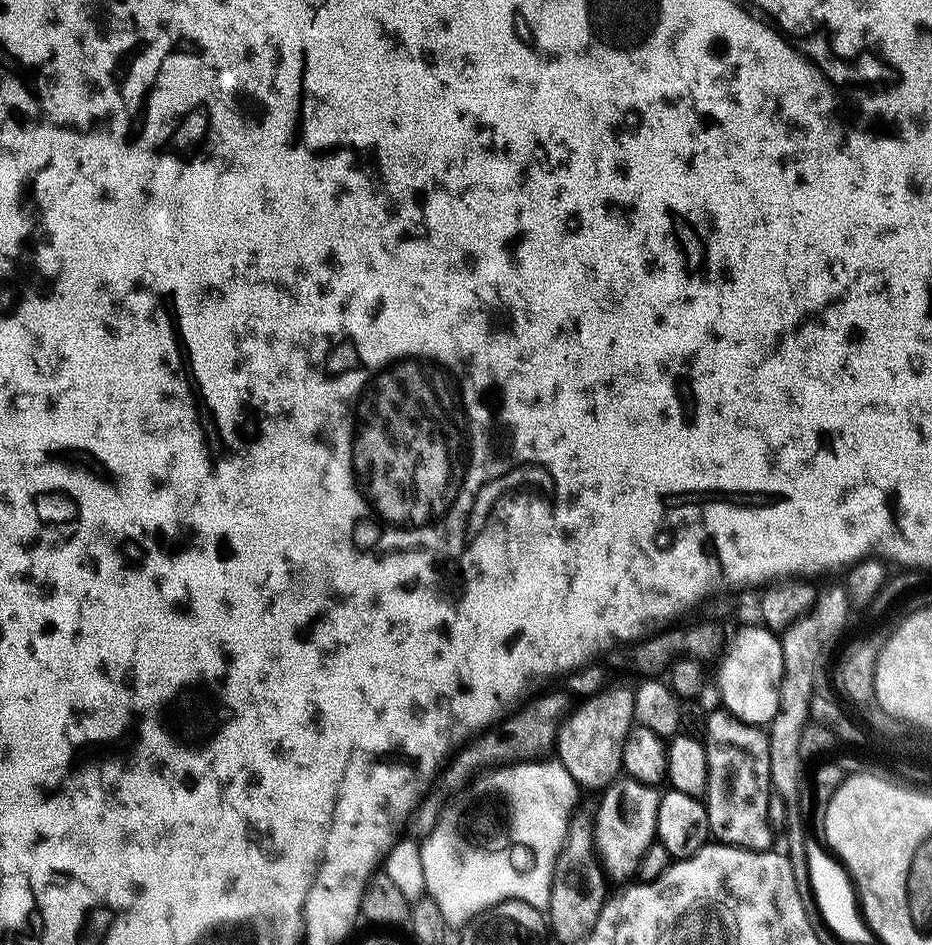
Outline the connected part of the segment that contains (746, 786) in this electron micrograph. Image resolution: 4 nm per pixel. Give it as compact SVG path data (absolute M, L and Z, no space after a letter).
M727 710L719 711L709 714L702 735L708 767L708 790L703 797L708 810L708 831L721 844L767 852L773 847L774 832L774 825L768 820L770 785L758 776L756 766L750 764L750 742L742 721Z

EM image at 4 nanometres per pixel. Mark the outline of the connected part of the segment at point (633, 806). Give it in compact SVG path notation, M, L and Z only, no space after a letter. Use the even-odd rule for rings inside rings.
M617 778L603 791L604 798L594 810L596 846L603 858L607 875L613 881L636 876L636 867L646 850L656 840L656 801L653 785L631 778ZM627 876L630 876L627 878Z

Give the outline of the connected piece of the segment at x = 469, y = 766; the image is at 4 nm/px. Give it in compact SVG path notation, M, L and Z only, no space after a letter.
M563 691L561 692L548 692L545 696L538 697L537 700L530 701L531 699L529 699L527 703L520 706L525 706L525 708L517 707L511 714L505 715L495 726L489 727L475 738L469 739L451 757L450 763L447 765L447 768L449 767L448 776L452 779L453 786L460 788L465 783L465 787L477 775L478 770L487 769L484 768L487 764L505 766L513 762L532 762L551 753L556 742L556 735L560 732L560 726L570 711L569 697Z

